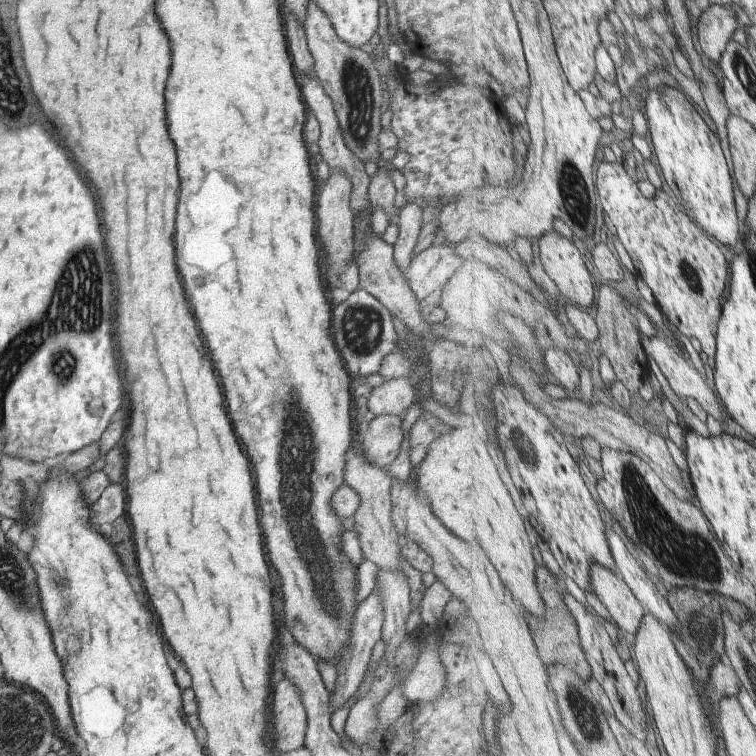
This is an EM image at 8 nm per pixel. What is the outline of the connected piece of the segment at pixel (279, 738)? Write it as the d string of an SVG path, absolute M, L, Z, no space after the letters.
M284 678L274 686L272 696L272 710L274 710L274 744L280 754L298 750L305 745L308 715L300 700L300 690Z

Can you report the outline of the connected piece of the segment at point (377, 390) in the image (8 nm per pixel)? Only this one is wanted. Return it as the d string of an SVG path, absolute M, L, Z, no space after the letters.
M402 377L394 381L385 380L381 385L372 388L366 402L367 408L376 417L399 415L410 402L413 394L413 386L408 379Z

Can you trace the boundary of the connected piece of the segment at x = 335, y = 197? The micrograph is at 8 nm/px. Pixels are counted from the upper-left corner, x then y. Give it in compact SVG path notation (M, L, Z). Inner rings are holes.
M336 170L328 176L328 180L320 186L318 194L318 233L323 246L322 254L325 256L324 262L328 264L327 276L331 292L338 288L346 290L348 294L359 288L359 268L358 258L354 254L354 212L350 208L350 192L352 192L352 182L350 176L346 176L342 170Z

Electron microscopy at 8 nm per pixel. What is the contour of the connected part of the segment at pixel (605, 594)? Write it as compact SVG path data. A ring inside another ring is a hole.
M604 564L592 566L593 594L608 610L622 633L637 633L648 613L628 581Z

